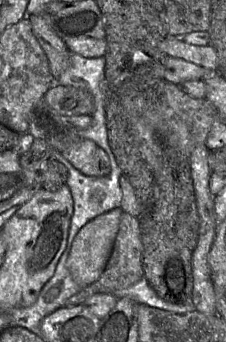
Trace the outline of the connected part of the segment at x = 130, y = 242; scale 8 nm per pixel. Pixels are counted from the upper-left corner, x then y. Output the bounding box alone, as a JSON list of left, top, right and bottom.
[63,212,144,307]

